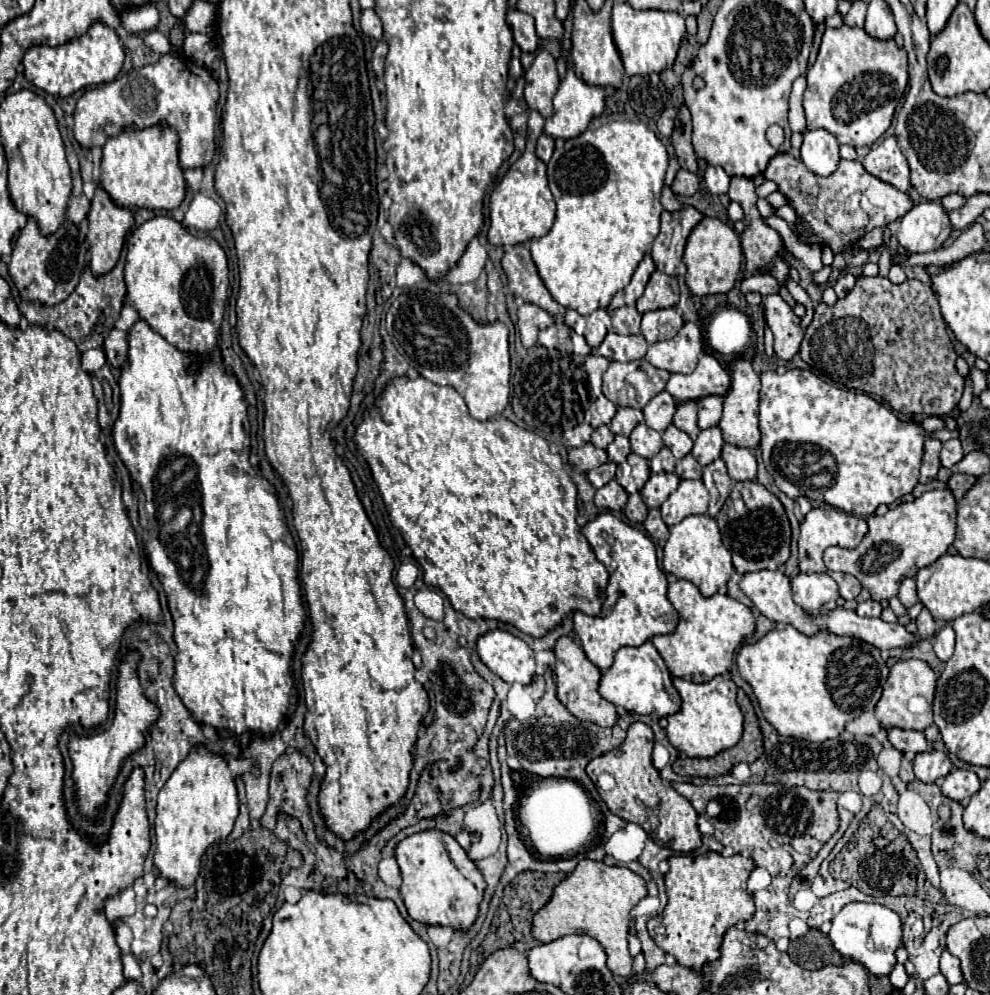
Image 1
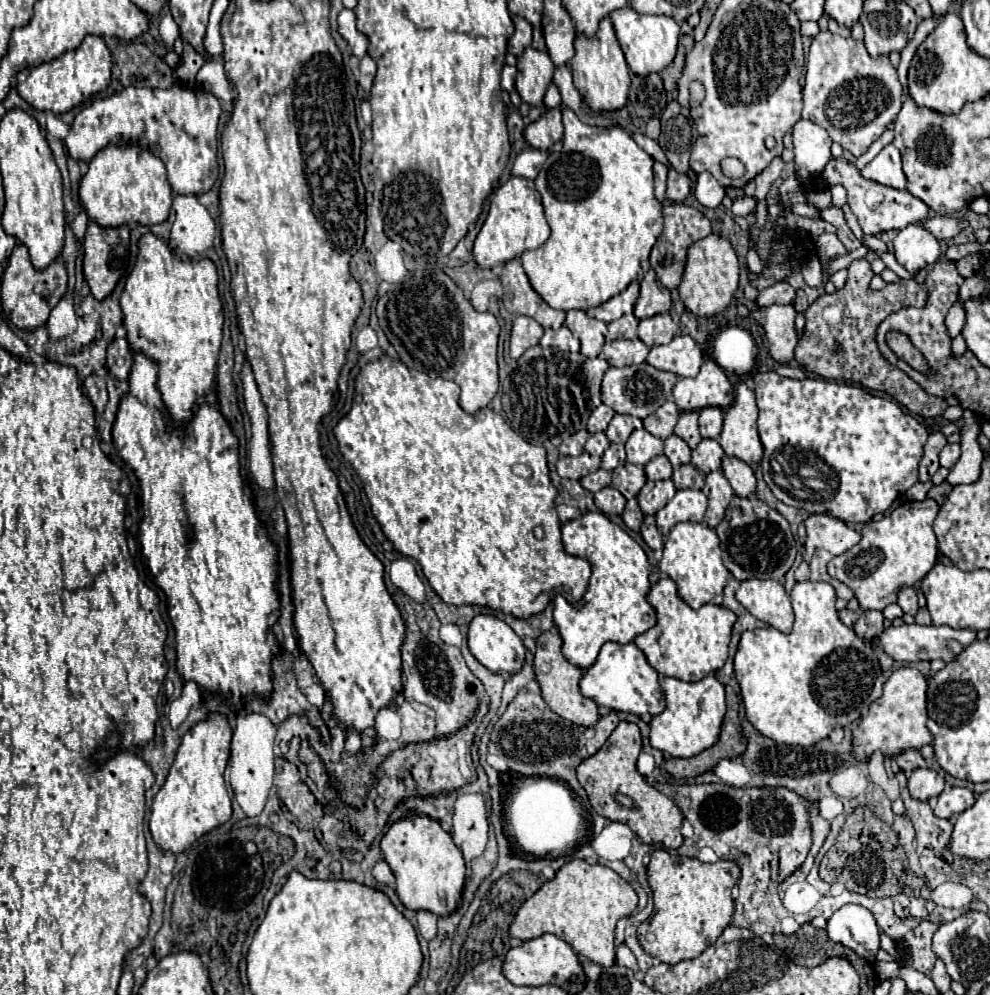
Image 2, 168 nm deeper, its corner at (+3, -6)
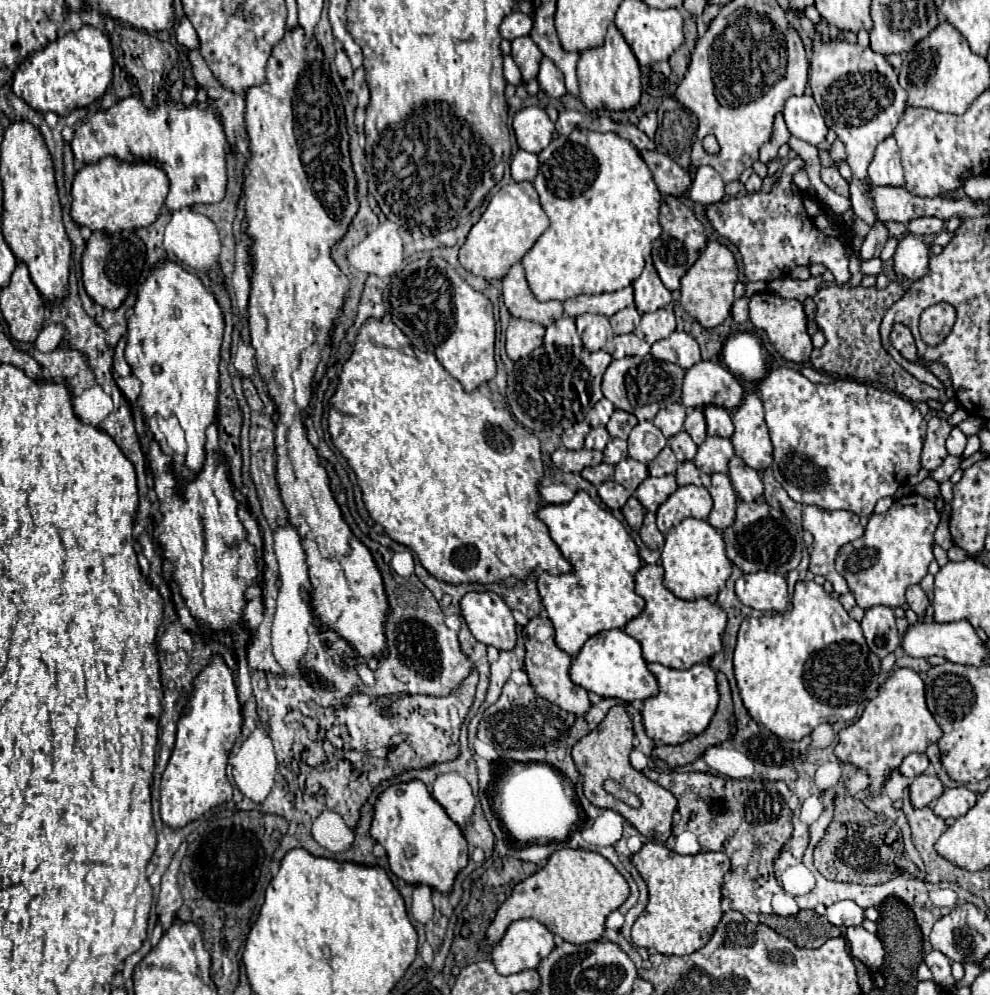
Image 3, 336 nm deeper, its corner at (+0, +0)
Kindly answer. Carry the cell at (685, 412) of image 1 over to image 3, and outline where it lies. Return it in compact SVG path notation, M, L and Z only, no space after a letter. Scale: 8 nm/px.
M693 408L687 418L685 418L685 432L693 438L693 442L697 446L703 444L705 436L707 436L707 428L705 428L705 416L701 408Z

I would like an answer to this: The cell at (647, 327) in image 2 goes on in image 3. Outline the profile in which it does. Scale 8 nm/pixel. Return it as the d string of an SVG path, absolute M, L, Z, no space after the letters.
M661 308L655 312L647 312L641 316L641 330L649 344L667 338L675 330L675 314L669 308Z

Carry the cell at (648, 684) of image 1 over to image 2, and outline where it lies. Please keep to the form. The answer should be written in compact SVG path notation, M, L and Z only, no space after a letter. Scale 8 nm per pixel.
M606 642L600 648L596 662L584 670L584 676L580 678L580 694L592 698L598 706L632 712L636 716L642 714L656 716L666 708L658 672L646 662L642 650L634 642L630 644Z

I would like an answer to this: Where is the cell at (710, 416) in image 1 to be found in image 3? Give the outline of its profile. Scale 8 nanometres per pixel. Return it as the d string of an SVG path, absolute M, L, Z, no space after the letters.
M707 406L705 408L705 420L707 420L707 434L709 436L721 436L729 438L733 434L733 422L731 412L721 406Z

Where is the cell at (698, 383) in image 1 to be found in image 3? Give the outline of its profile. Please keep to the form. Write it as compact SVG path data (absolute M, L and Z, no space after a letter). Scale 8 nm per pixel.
M703 360L685 372L681 402L687 408L703 408L715 404L727 410L735 410L741 400L743 388L725 366Z

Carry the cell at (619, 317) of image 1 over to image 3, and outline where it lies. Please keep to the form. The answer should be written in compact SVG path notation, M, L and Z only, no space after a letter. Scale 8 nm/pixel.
M633 305L620 310L609 320L614 334L624 335L633 332L641 320L641 315Z

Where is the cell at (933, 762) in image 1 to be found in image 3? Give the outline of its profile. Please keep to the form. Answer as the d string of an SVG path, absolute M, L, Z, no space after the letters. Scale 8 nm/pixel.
M925 772L919 774L913 782L911 782L911 804L915 808L923 808L929 806L935 798L939 798L943 794L943 784L939 780L937 774L933 772Z

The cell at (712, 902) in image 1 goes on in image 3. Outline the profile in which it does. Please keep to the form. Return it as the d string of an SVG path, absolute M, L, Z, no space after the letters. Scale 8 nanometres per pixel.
M647 842L637 854L633 854L631 862L649 888L649 904L631 930L633 944L667 956L687 956L701 950L723 916L721 886L725 874L731 870L729 856L725 852L683 856L663 844Z

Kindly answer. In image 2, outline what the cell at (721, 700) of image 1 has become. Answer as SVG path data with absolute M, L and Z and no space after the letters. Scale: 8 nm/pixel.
M708 674L698 682L664 676L660 678L660 686L664 690L666 708L650 720L650 746L668 752L674 758L690 758L712 746L712 742L720 736L720 724L726 714L724 686L716 680L716 676Z

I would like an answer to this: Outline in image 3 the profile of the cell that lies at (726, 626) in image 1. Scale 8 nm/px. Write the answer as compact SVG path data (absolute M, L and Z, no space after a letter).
M645 564L637 572L637 576L635 576L635 592L645 600L645 610L643 610L641 616L637 616L635 620L631 620L625 626L625 632L641 644L643 658L647 662L659 662L659 664L675 668L675 670L685 670L685 668L691 668L691 666L701 664L705 660L711 660L717 652L721 652L723 634L725 634L725 628L727 628L727 614L719 604L713 604L707 598L699 598L699 600L693 600L693 602L677 598L673 592L669 592L663 586L663 572L665 572L663 566L657 566L657 564L655 566Z

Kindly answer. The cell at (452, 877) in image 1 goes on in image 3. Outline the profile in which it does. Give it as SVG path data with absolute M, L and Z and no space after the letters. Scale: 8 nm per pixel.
M407 782L387 788L375 806L371 836L385 848L389 868L407 884L425 884L441 894L453 890L457 874L467 866L467 842L461 828L443 812L439 802L421 782Z

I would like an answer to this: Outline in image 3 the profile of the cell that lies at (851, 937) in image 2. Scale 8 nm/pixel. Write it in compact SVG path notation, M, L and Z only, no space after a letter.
M841 900L827 908L827 920L833 926L861 926L865 920L863 908L857 906L853 900Z

